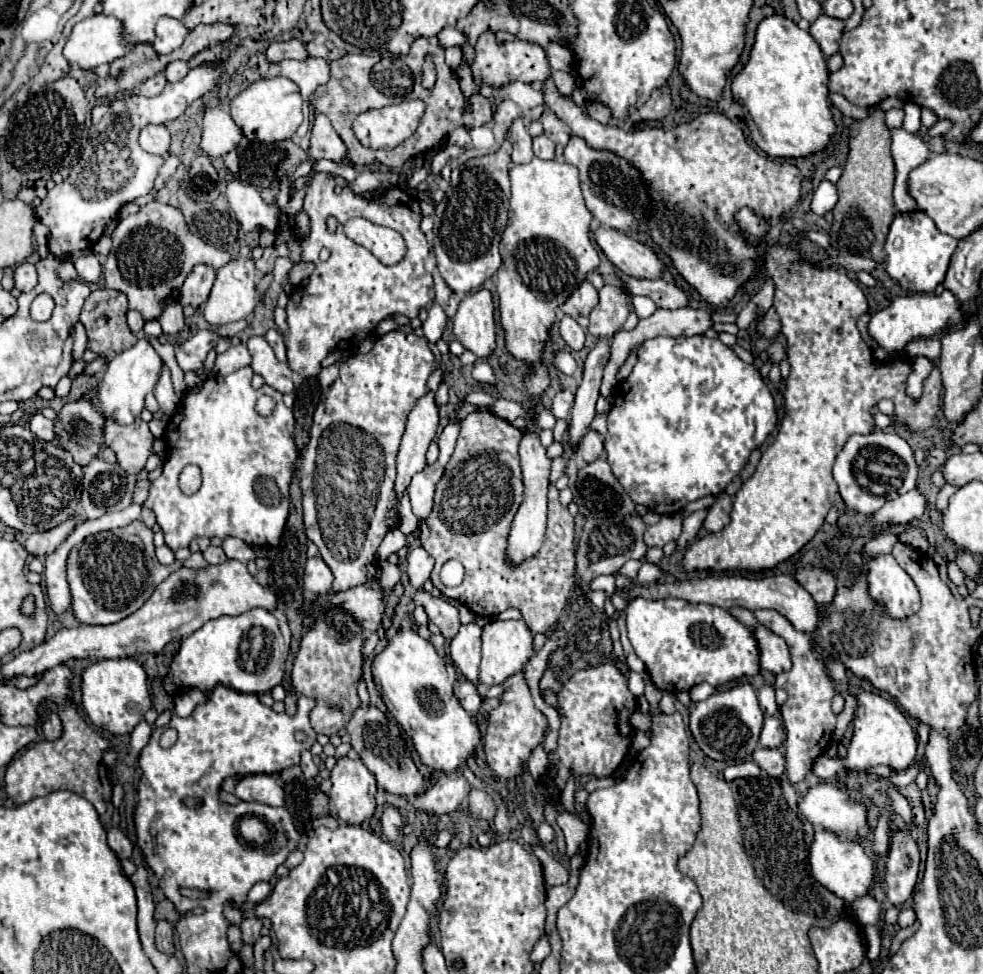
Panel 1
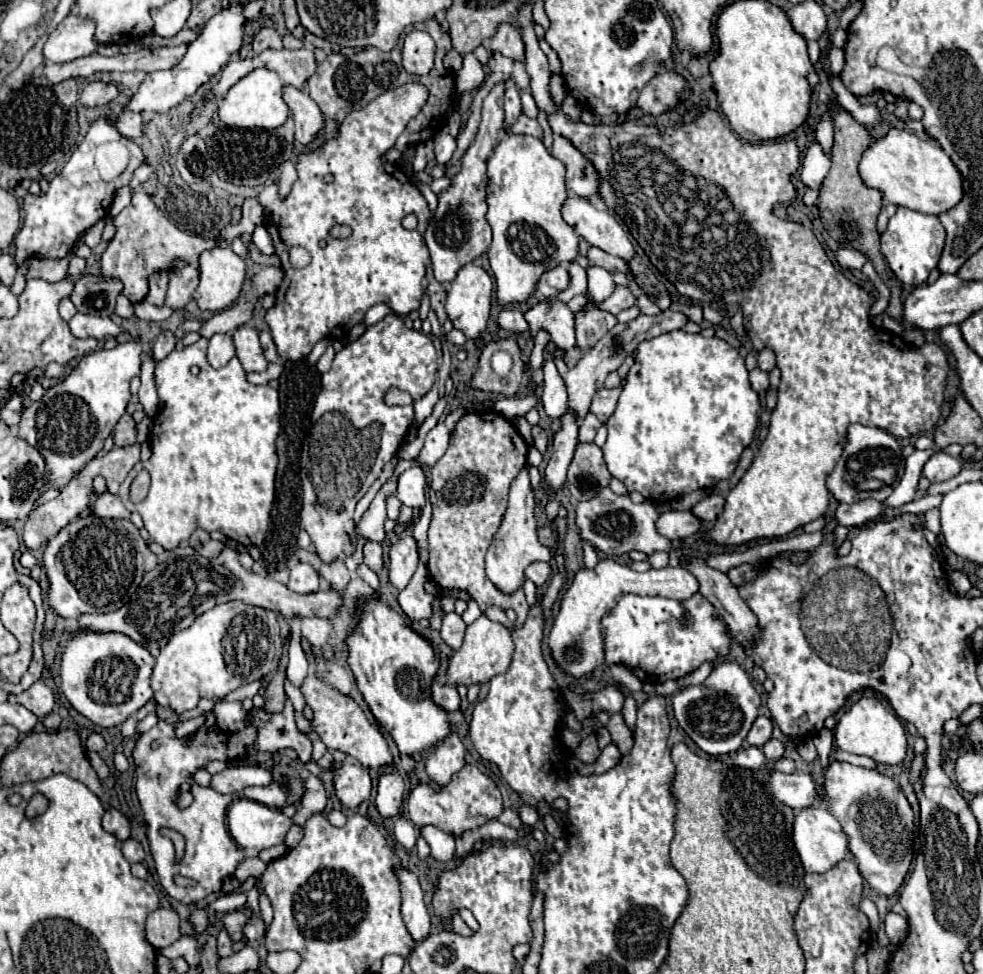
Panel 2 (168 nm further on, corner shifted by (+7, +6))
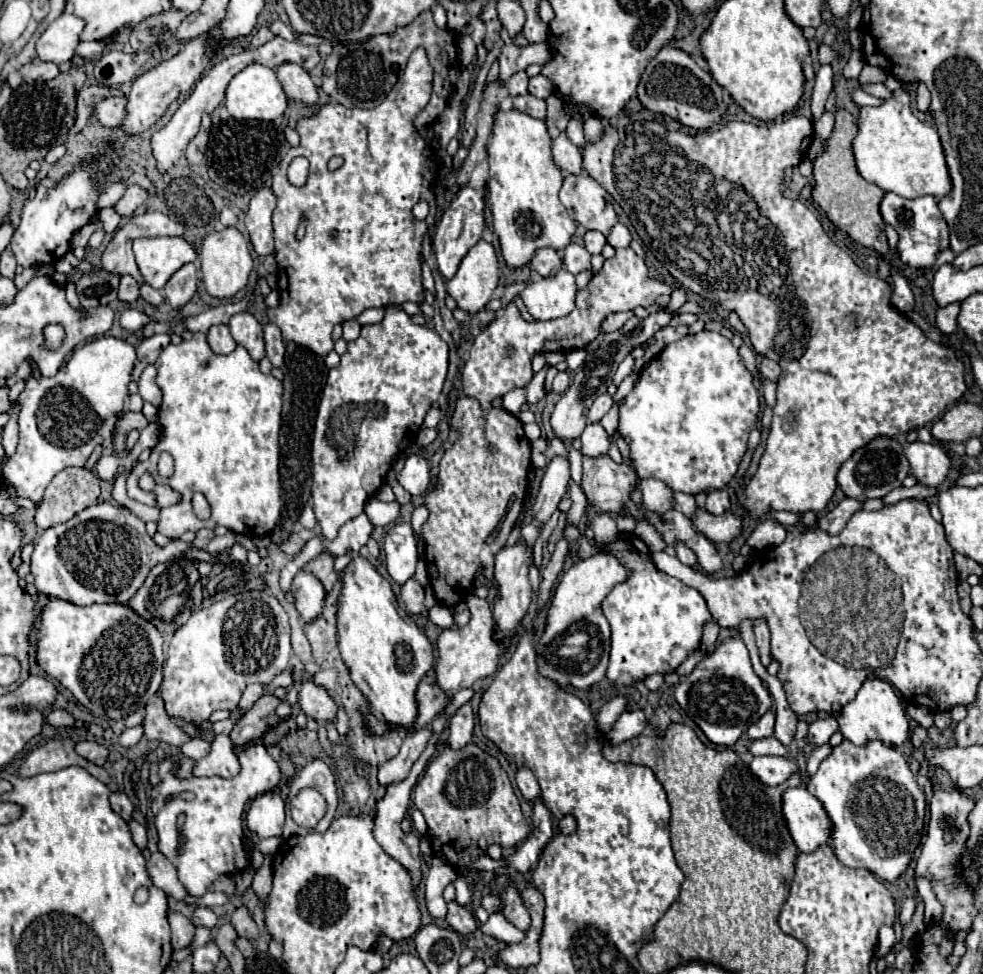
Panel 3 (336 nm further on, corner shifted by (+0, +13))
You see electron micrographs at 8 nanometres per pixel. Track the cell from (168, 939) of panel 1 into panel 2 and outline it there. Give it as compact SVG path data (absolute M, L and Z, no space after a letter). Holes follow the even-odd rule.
M157 908L147 916L145 934L151 946L163 950L165 946L177 942L181 938L179 932L179 916L169 908Z

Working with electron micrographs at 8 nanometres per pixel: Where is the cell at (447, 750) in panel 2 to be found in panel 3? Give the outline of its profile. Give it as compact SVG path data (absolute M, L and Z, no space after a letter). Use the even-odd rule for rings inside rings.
M470 701L464 703L450 719L450 737L448 737L448 745L452 749L460 749L464 747L470 739L472 739L472 729L474 729L474 713L472 713L472 705Z

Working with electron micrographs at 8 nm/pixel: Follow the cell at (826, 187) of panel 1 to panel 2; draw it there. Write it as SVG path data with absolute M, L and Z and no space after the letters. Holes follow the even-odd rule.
M813 144L807 148L805 158L803 158L803 170L801 170L801 180L807 188L819 190L823 186L823 178L827 176L831 166L831 160L823 154L819 144Z

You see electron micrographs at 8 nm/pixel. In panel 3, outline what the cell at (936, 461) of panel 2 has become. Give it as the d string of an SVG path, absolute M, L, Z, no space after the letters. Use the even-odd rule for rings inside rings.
M914 441L906 447L906 459L914 479L926 487L938 487L952 467L946 451L938 443Z

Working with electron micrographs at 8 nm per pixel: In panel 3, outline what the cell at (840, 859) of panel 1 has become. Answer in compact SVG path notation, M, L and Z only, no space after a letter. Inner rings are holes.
M804 785L788 787L782 793L782 813L786 827L800 851L814 851L830 839L830 819L822 803Z

